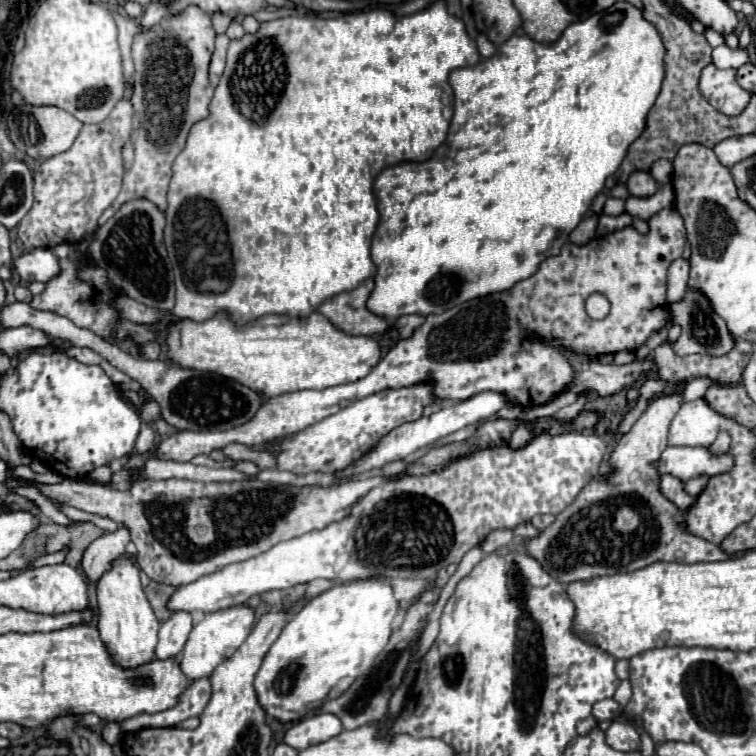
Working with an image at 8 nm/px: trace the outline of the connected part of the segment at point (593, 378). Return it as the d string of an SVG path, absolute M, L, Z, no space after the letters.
M652 354L644 360L636 358L624 366L602 364L592 356L572 356L572 366L576 370L576 382L568 390L580 394L584 388L590 388L600 396L620 394L622 390L628 390L630 386L642 382L656 368Z

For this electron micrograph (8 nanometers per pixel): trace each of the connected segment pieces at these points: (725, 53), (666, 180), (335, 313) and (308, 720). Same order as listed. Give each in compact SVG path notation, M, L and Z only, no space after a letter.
M726 44L712 50L712 64L718 68L738 68L746 62L752 62L748 50L730 50Z
M656 160L650 168L650 174L658 184L670 184L670 174L672 174L670 160Z
M368 278L352 292L342 292L336 294L334 298L324 300L316 310L324 314L338 330L350 336L382 334L390 324L366 308L366 300L372 288L374 288L374 280Z
M322 712L302 718L300 722L292 724L284 736L284 742L296 750L308 748L312 744L320 744L322 740L328 740L332 736L338 736L342 732L342 722L338 716Z

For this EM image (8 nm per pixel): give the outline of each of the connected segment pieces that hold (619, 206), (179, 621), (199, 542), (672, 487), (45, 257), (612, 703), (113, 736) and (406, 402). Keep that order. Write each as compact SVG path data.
M610 196L610 198L606 200L602 212L604 212L604 214L610 214L610 216L618 216L618 214L622 214L622 212L624 212L624 200L620 200L620 198L612 198L612 196Z
M174 612L166 622L162 622L158 632L158 646L156 646L156 658L168 660L176 658L192 630L192 618L188 612Z
M582 410L574 420L560 420L554 416L538 418L532 422L518 420L488 420L482 422L476 434L464 442L452 442L446 446L430 448L418 458L414 458L402 474L396 476L364 476L350 478L336 486L290 486L290 484L262 484L260 480L242 480L242 482L192 482L192 480L138 480L130 490L112 490L100 484L86 484L82 480L62 480L60 484L36 484L48 498L54 498L62 504L74 506L78 510L98 514L114 520L118 526L128 528L132 542L138 548L138 564L148 578L172 586L190 584L202 576L214 574L228 564L250 560L274 544L302 536L312 530L322 530L332 522L346 518L352 506L366 496L372 488L400 478L404 474L422 476L444 470L456 458L468 456L470 452L508 444L512 432L518 424L532 428L534 436L538 434L564 434L580 432L594 428L602 420L600 412Z
M664 474L662 476L662 482L660 482L660 490L662 494L672 500L678 508L692 508L698 500L698 496L690 496L686 490L684 490L684 482L670 476L670 474Z
M38 248L18 256L14 272L22 278L22 282L48 282L60 274L60 260L50 250Z
M606 698L606 700L596 702L592 712L594 712L598 722L602 722L602 720L608 720L608 722L618 720L620 718L620 704L616 700L612 700L612 698Z
M116 722L108 723L102 731L102 737L110 744L110 746L114 746L120 742L121 734L120 724Z
M410 386L398 390L382 390L354 404L342 408L338 414L332 414L292 438L284 438L280 444L272 446L278 456L278 470L286 470L292 474L310 474L310 472L338 472L352 464L358 456L368 452L386 432L392 428L418 420L422 410L430 402L440 402L432 396L432 386Z

